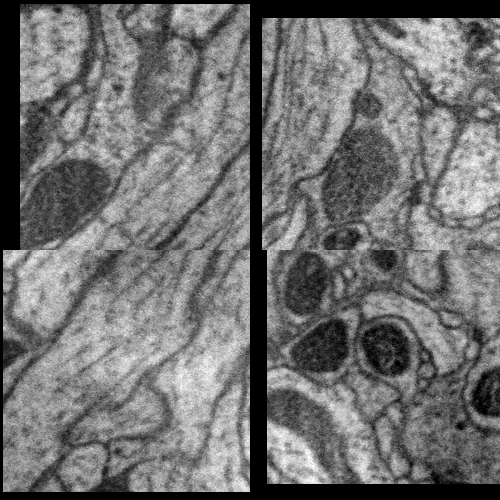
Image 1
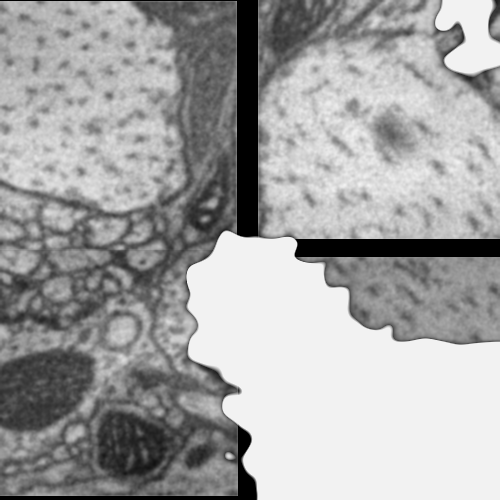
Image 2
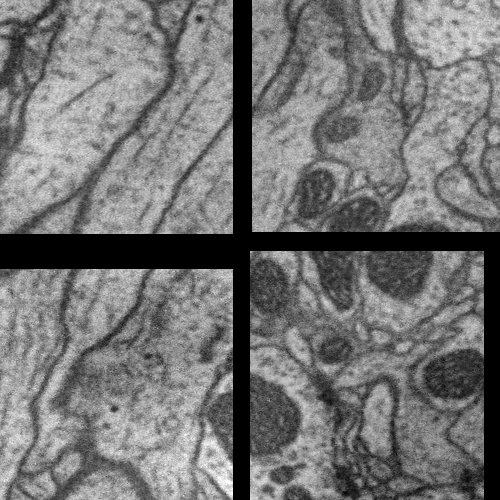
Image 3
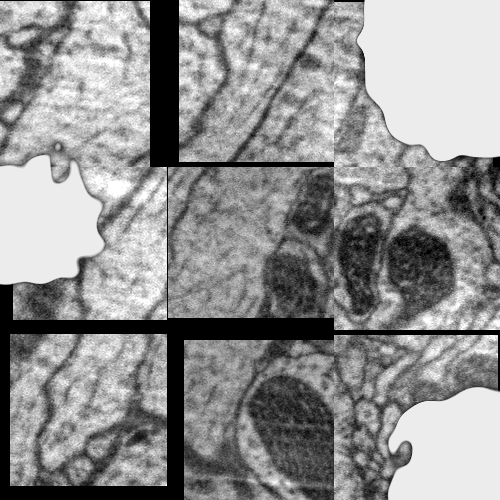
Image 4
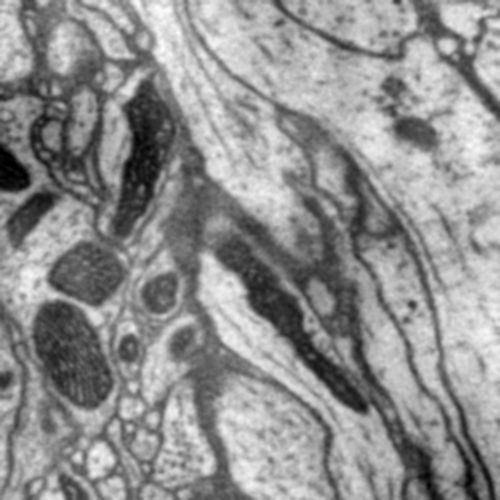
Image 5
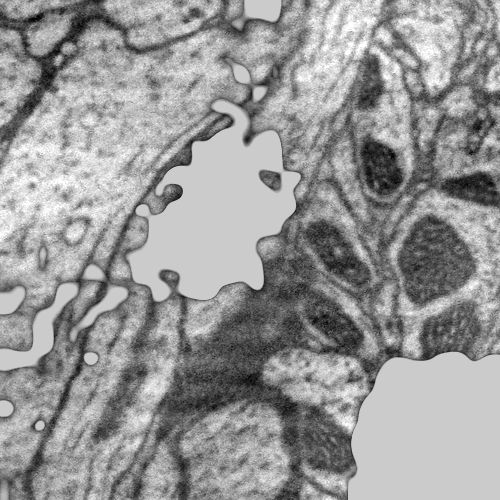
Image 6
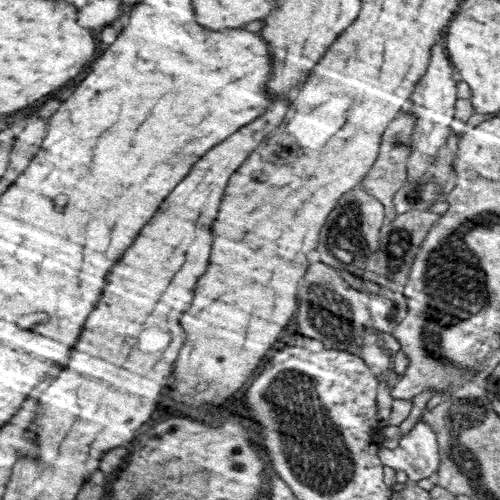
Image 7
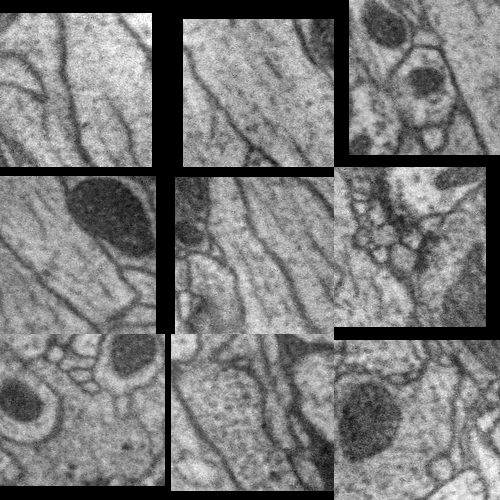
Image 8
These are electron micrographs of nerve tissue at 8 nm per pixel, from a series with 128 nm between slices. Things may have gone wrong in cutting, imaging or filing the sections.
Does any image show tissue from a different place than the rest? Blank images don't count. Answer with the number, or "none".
2

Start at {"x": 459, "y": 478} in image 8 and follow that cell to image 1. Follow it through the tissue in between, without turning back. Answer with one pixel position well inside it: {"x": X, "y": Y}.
{"x": 446, "y": 345}

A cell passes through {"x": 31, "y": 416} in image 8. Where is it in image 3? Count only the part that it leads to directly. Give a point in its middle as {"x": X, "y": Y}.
{"x": 451, "y": 378}

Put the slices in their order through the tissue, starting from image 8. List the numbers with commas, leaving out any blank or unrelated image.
8, 1, 3, 4, 7, 6, 5

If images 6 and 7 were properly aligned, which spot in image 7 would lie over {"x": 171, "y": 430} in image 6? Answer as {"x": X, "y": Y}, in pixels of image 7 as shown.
{"x": 170, "y": 417}

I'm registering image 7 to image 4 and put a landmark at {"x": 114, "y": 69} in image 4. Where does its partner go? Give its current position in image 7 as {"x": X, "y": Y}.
{"x": 171, "y": 58}

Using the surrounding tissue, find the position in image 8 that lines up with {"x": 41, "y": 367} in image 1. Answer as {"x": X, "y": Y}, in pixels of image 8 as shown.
{"x": 310, "y": 78}

